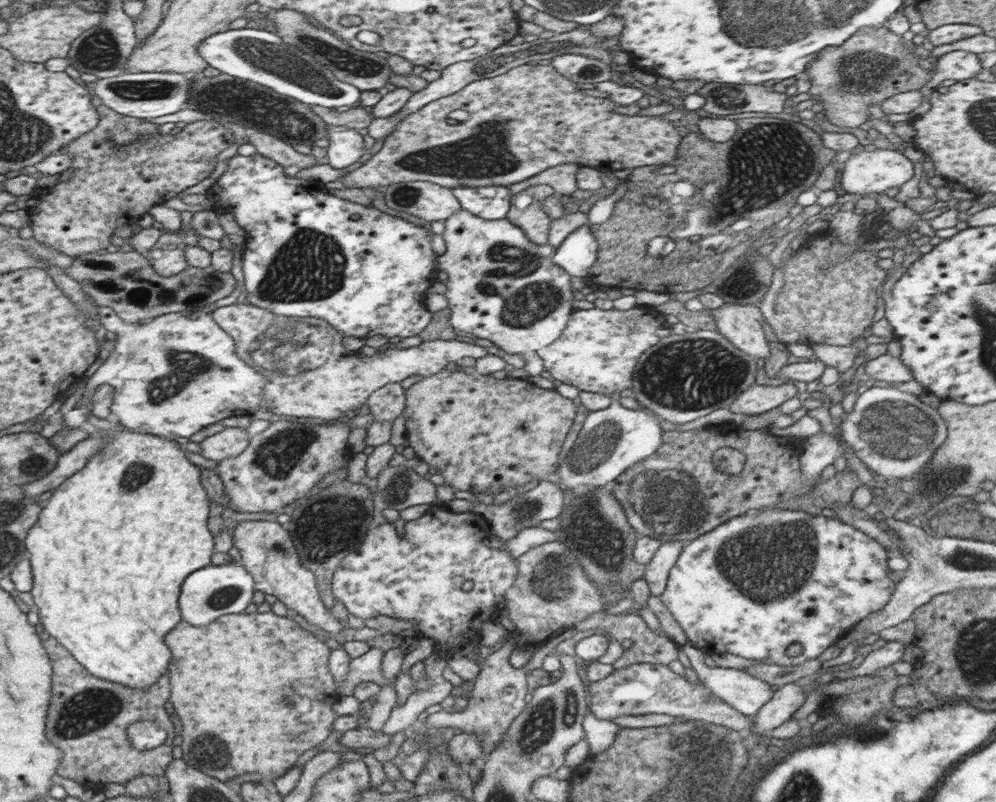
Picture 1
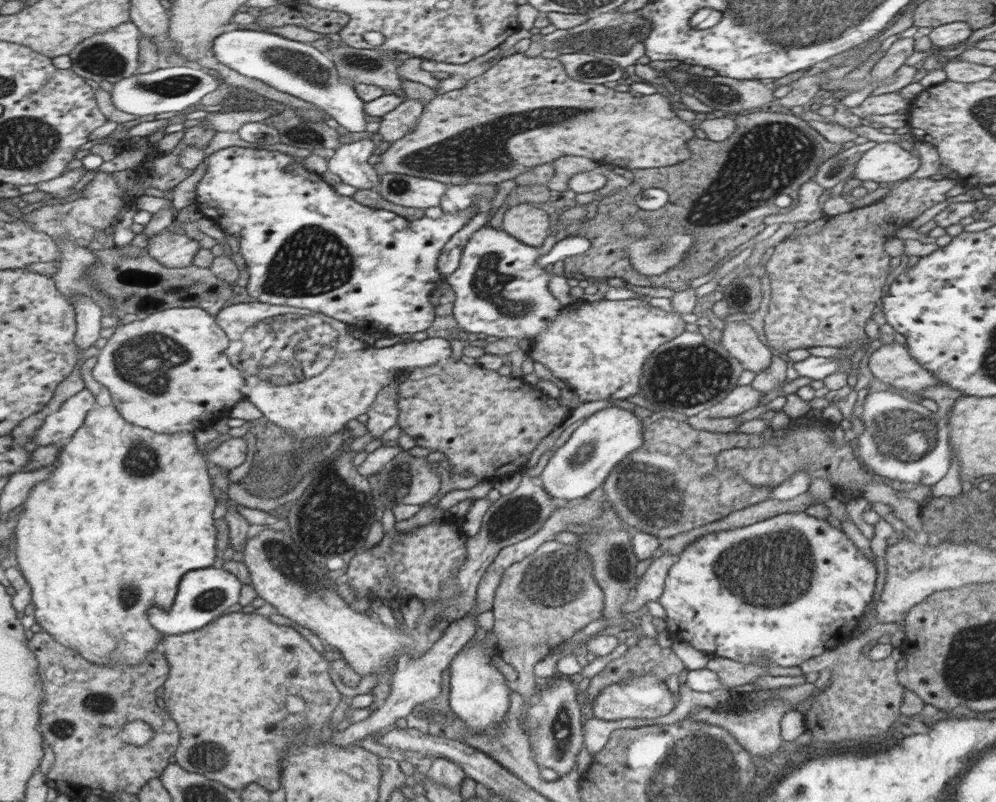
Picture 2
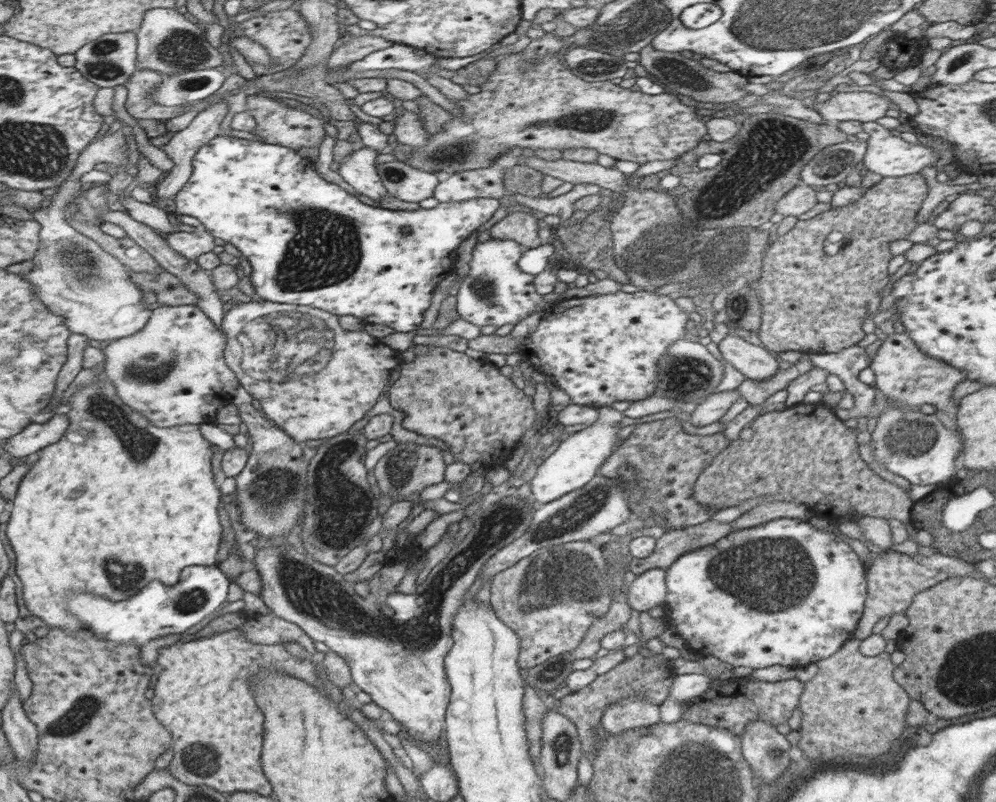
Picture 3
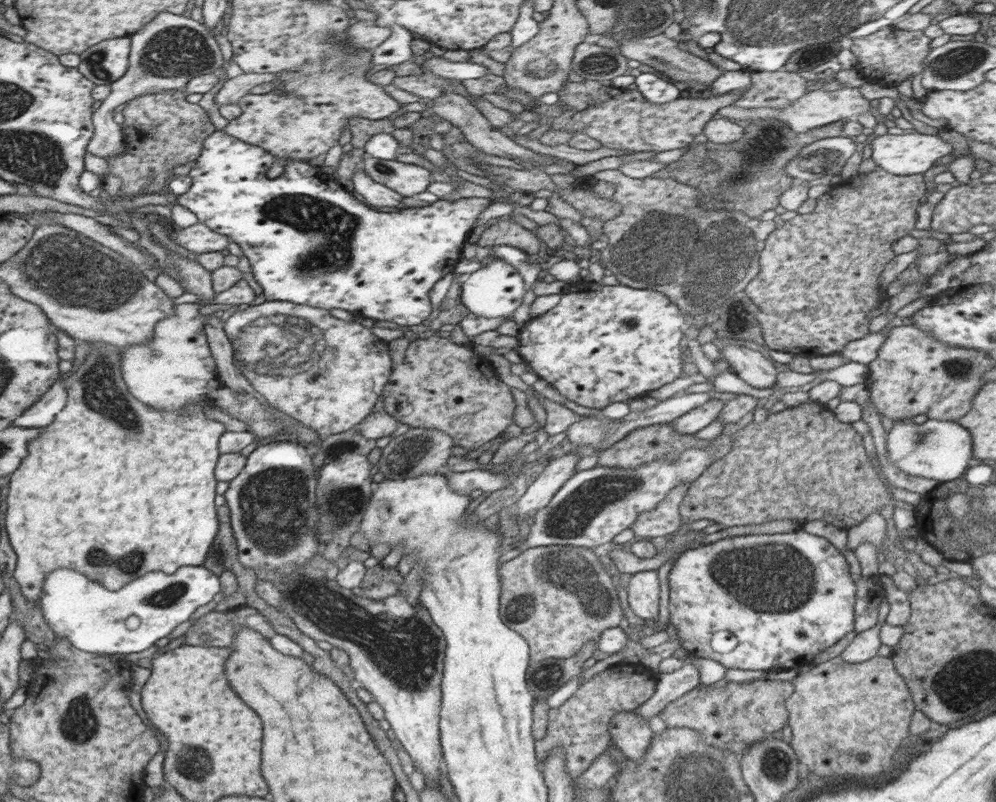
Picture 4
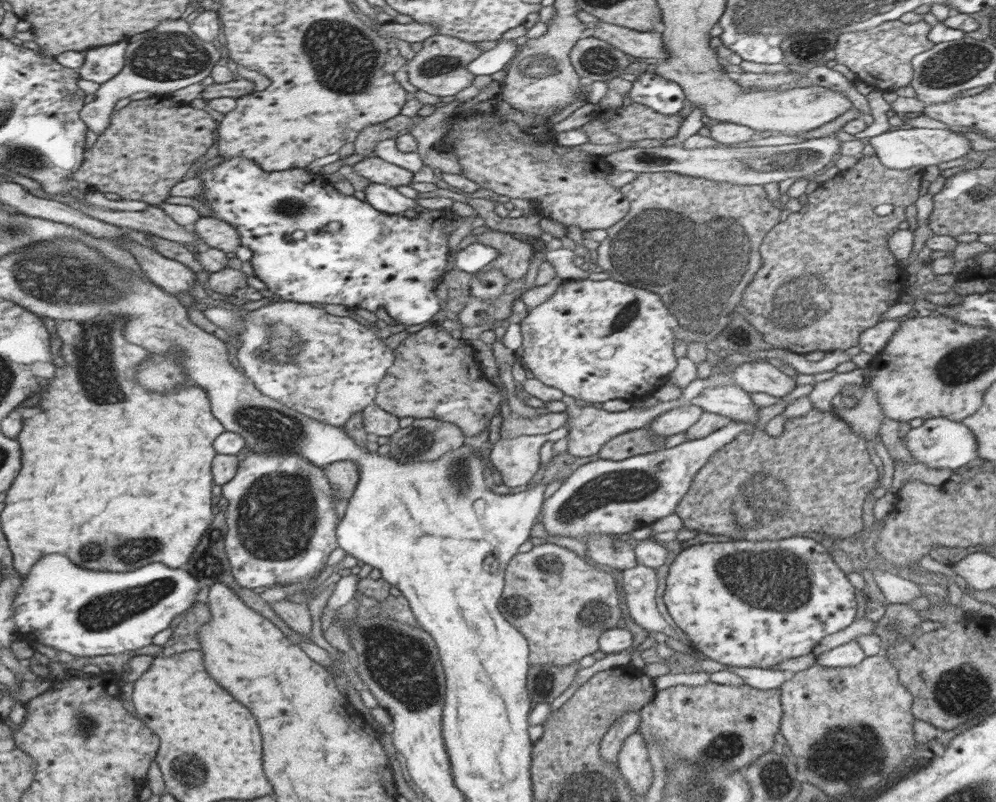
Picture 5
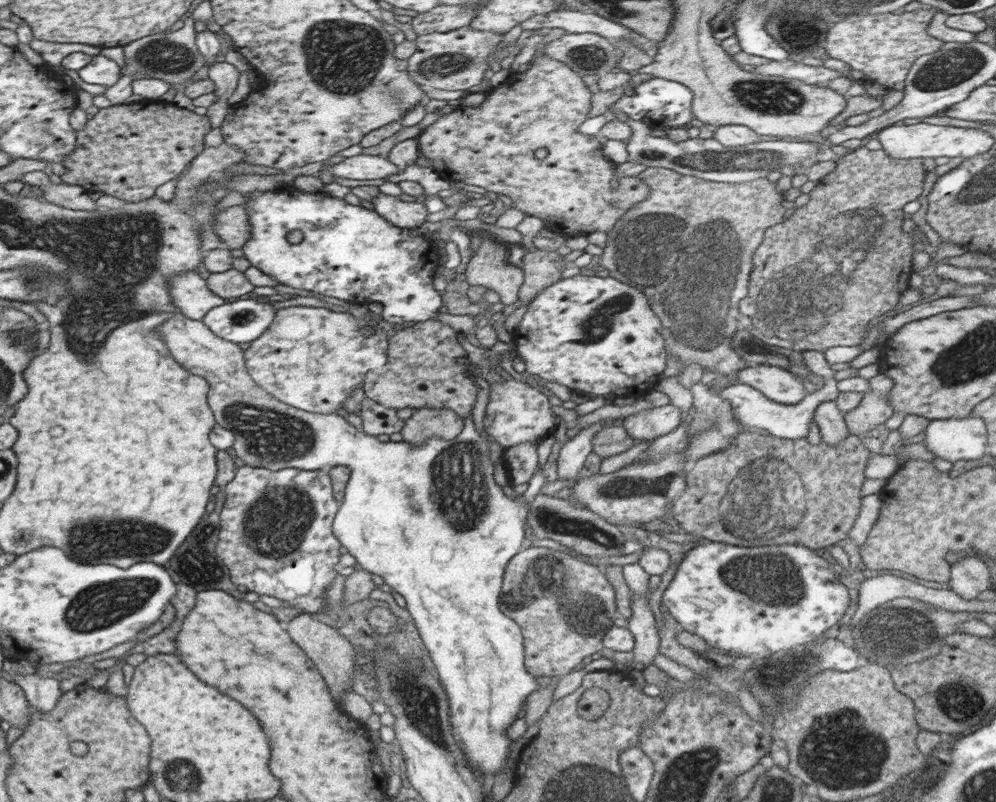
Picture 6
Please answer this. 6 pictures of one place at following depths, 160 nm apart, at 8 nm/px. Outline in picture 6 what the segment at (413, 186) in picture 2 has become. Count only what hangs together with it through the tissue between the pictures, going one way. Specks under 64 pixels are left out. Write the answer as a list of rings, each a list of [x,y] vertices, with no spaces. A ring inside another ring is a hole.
[[[358,155],[345,158],[343,162],[330,168],[334,177],[350,180],[376,180],[396,176],[399,170],[382,156]]]

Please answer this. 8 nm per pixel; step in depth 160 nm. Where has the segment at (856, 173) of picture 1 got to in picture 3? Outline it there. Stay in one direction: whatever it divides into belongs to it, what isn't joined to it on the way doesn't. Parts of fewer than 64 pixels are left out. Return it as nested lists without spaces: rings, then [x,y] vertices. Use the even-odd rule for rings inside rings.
[[[876,122],[862,124],[863,131],[870,136],[863,160],[870,172],[883,177],[901,177],[935,166],[939,156],[933,148],[904,142]]]

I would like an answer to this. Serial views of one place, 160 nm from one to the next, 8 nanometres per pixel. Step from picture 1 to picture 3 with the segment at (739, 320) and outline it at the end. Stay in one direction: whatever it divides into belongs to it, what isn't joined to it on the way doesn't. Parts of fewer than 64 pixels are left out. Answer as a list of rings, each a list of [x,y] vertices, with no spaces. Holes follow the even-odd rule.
[[[726,335],[719,342],[719,350],[723,361],[740,370],[746,379],[769,379],[781,367],[765,346],[754,345],[736,335]]]

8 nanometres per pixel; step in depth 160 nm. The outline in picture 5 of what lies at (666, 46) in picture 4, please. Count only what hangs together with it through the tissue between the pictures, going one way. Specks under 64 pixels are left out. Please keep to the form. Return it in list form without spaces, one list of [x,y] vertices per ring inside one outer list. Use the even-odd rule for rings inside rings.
[[[601,21],[594,29],[588,29],[585,24],[584,26],[588,33],[607,40],[614,48],[627,55],[641,59],[656,58],[658,61],[667,59],[663,38],[658,31],[638,32]]]

